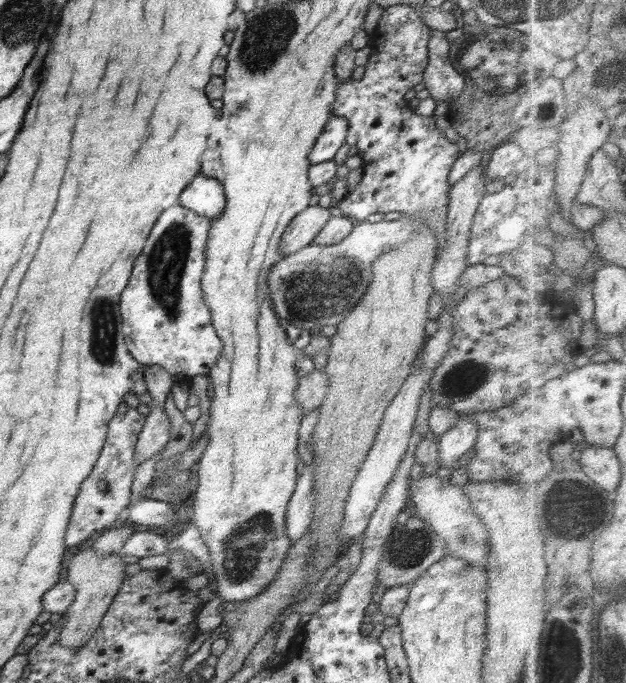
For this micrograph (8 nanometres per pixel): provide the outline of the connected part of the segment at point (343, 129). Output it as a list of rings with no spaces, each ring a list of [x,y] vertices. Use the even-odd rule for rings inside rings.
[[[330,117],[324,130],[312,145],[309,154],[311,164],[320,164],[332,160],[338,152],[338,148],[346,142],[348,130],[348,121],[345,118]]]

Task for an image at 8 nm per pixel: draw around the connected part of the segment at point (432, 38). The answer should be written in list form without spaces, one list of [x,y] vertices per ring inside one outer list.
[[[431,30],[427,44],[429,63],[423,82],[430,96],[438,102],[454,102],[464,90],[464,75],[451,63],[451,42],[442,31]]]

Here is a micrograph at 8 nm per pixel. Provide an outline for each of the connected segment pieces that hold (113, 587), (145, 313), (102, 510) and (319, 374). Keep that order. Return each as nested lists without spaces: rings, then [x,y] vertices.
[[[93,547],[81,550],[70,558],[66,582],[76,587],[76,596],[60,619],[59,643],[70,648],[72,654],[78,654],[78,650],[92,638],[104,613],[119,594],[119,589],[127,576],[125,564],[119,553],[100,554]]]
[[[184,206],[168,208],[156,220],[150,238],[144,246],[144,252],[136,258],[130,284],[120,298],[120,312],[124,318],[122,328],[126,328],[126,332],[123,332],[123,336],[126,336],[124,343],[130,354],[140,365],[160,366],[177,379],[184,376],[191,380],[198,374],[208,375],[209,370],[222,354],[222,340],[212,326],[212,313],[205,303],[200,282],[205,270],[206,256],[204,255],[210,224],[208,218],[198,216]]]
[[[130,407],[125,414],[113,416],[108,423],[107,437],[92,473],[82,484],[73,502],[70,522],[65,532],[67,547],[76,546],[96,532],[106,531],[119,514],[132,502],[130,486],[135,479],[135,444],[145,423],[145,415]]]
[[[314,369],[305,377],[300,377],[298,384],[295,390],[296,404],[306,415],[319,408],[325,401],[329,389],[329,376],[324,371]]]

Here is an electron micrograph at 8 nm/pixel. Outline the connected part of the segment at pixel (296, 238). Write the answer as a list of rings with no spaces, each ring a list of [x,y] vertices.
[[[316,203],[300,212],[300,215],[296,216],[291,224],[288,224],[288,228],[282,236],[279,248],[281,254],[286,257],[311,246],[312,241],[320,234],[331,216],[328,209],[321,208]]]

